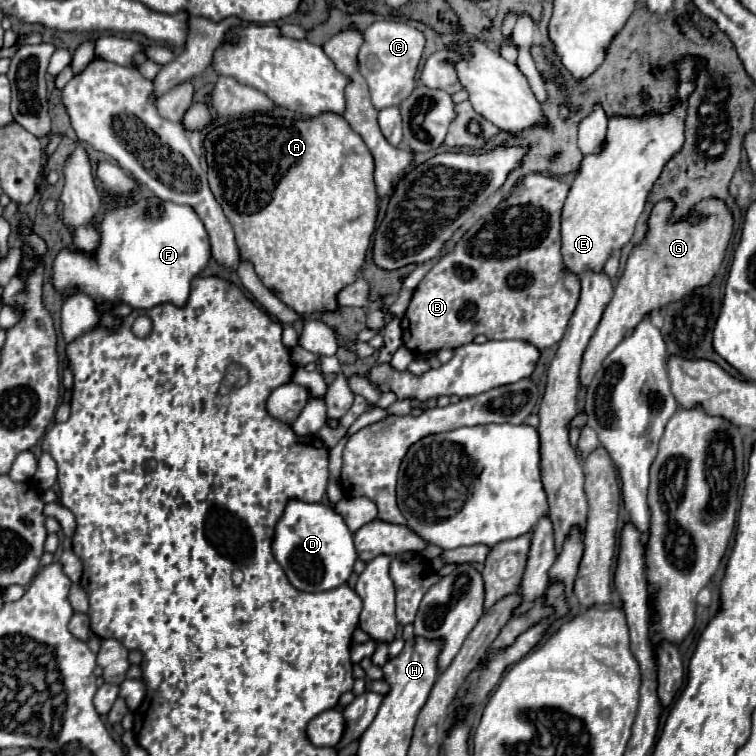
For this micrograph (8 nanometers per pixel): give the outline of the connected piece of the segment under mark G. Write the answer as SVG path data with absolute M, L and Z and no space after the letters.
M705 199L697 205L697 213L709 215L705 221L691 219L689 223L673 223L673 225L669 223L671 207L673 203L669 201L661 201L653 207L645 241L637 245L629 255L625 273L615 287L615 295L609 301L599 321L599 327L583 353L579 369L581 387L591 385L597 369L601 369L601 361L625 339L625 333L631 331L637 325L637 321L645 317L645 313L657 311L673 301L685 299L695 289L705 287L717 273L733 233L733 219L725 203L719 199Z

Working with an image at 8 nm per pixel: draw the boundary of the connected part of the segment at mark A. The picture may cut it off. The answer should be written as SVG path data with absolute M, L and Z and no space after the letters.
M325 113L315 119L285 119L281 115L247 115L239 117L233 123L227 125L217 125L207 133L205 137L205 157L209 163L209 187L223 207L227 219L233 225L235 231L235 241L239 247L239 257L241 261L249 261L255 267L257 277L263 281L263 285L275 293L289 309L293 309L299 315L311 315L311 313L333 313L339 309L337 305L337 293L345 287L351 285L357 275L361 273L365 265L365 255L371 245L371 235L375 231L375 221L377 221L377 191L373 183L373 155L369 153L369 147L353 129L349 129L349 123L341 115Z

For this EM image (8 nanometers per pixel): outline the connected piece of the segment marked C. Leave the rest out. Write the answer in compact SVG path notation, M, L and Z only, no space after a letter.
M375 21L363 35L365 39L359 49L359 67L369 85L373 107L385 109L401 105L401 101L405 101L405 97L409 97L415 89L415 73L425 49L423 33L399 21Z

